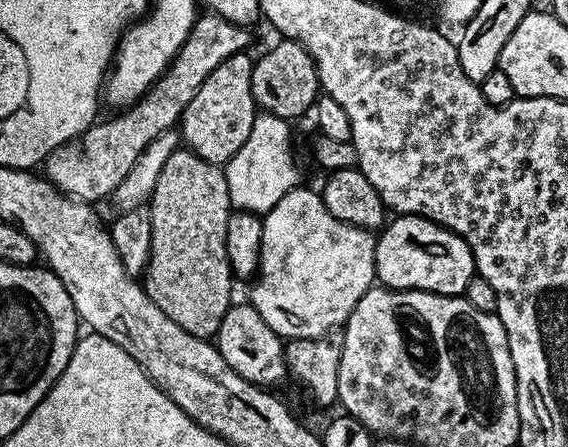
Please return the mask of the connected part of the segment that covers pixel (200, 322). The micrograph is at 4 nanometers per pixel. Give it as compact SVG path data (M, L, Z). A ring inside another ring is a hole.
M187 146L177 148L174 154L170 154L166 166L162 166L158 174L150 207L152 245L148 270L142 277L144 292L150 294L150 298L160 307L162 314L178 322L182 330L203 340L215 337L216 331L222 326L226 310L234 303L232 297L234 277L226 254L226 226L233 206L228 193L225 169L221 165L206 162Z

